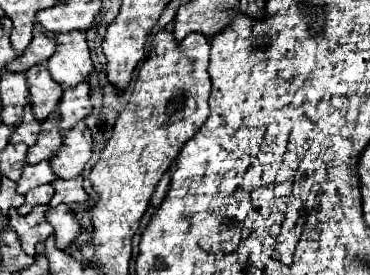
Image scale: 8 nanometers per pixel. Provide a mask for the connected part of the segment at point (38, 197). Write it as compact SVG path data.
M42 185L38 189L30 189L30 193L26 193L26 203L22 207L18 207L18 213L26 215L36 205L48 205L52 195L54 195L54 187L52 185Z

